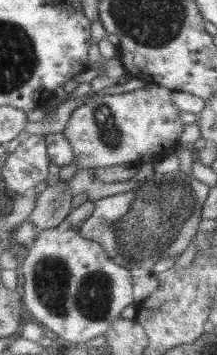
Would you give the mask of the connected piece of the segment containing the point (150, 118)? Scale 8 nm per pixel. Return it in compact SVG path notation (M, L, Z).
M147 84L146 89L139 88L120 94L95 95L88 98L87 101L72 110L61 132L72 149L72 162L60 167L57 176L61 180L67 180L82 169L126 163L134 163L139 166L146 162L159 162L168 155L174 154L184 125L179 120L179 109L172 103L171 92L168 88L156 84Z

